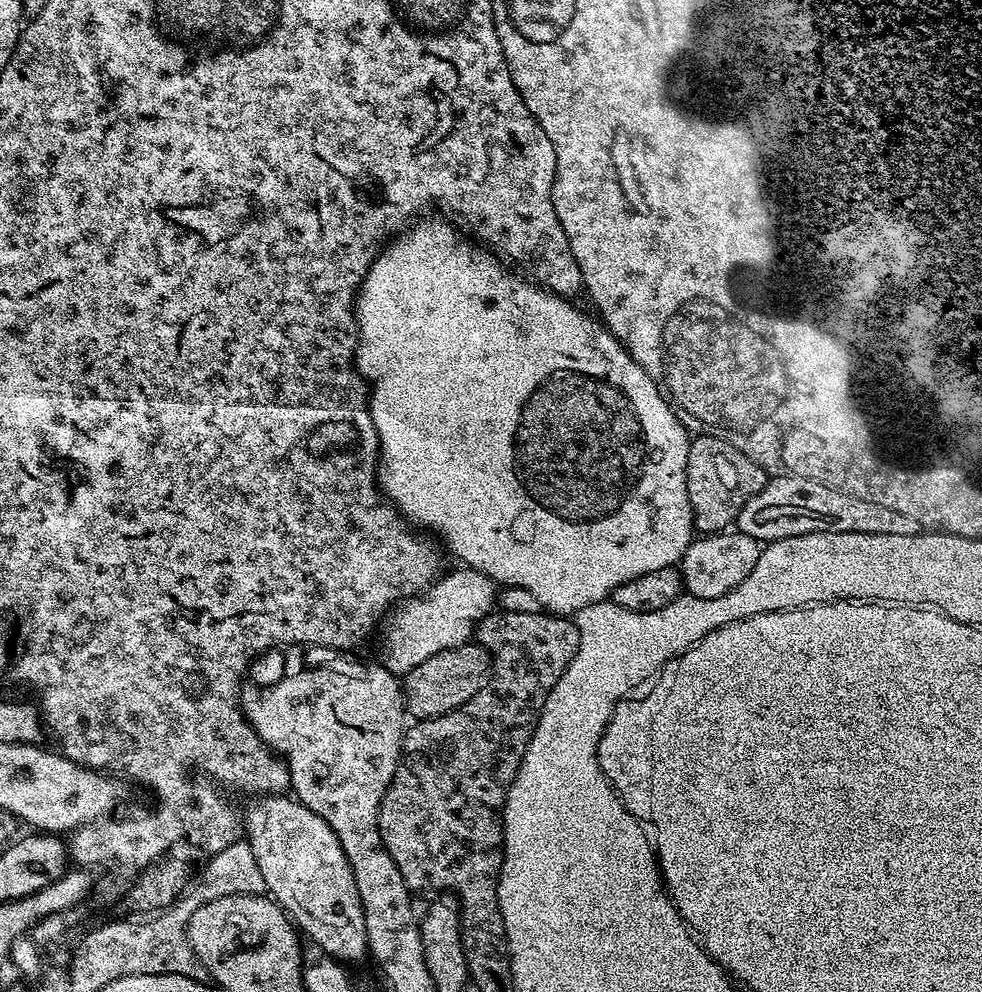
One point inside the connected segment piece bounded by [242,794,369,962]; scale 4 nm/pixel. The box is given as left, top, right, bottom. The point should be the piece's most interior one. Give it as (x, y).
(304, 869)

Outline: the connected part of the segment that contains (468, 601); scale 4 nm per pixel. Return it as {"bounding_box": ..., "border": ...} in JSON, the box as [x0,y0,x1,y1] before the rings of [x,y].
{"bounding_box":[380,566,494,674],"border":[[[467,566],[457,572],[441,575],[432,587],[419,596],[397,603],[383,621],[380,656],[385,668],[397,674],[408,673],[419,663],[444,650],[462,647],[473,639],[474,629],[483,616],[493,611],[494,582],[486,574]]]}

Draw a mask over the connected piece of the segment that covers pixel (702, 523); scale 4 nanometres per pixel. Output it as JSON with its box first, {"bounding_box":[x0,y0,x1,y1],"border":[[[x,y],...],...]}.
{"bounding_box":[686,435,768,534],"border":[[[695,435],[690,441],[686,460],[686,488],[690,498],[693,525],[703,534],[729,529],[740,513],[740,506],[754,493],[761,493],[768,475],[736,447],[714,436]]]}

